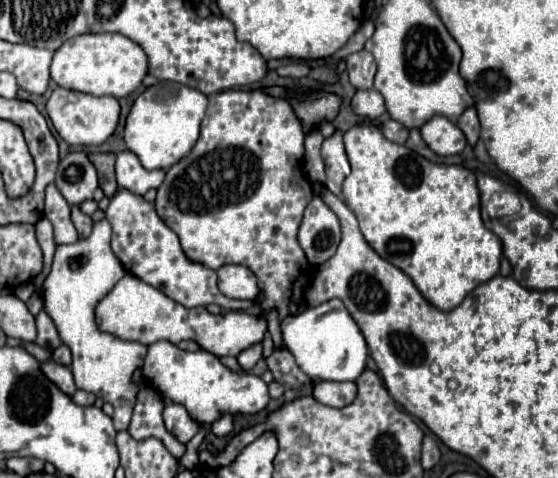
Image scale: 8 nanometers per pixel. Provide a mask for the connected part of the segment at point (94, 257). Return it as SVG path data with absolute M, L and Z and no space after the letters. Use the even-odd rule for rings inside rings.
M106 218L94 224L92 236L86 240L78 240L76 244L58 246L50 274L46 276L44 290L44 310L52 318L58 328L60 340L72 350L72 374L76 388L86 390L110 402L114 406L114 428L128 430L132 412L136 406L136 398L140 392L140 384L134 382L134 372L144 366L146 346L138 342L126 342L104 334L96 328L94 322L94 306L102 300L114 284L126 274L120 268L120 262L111 248L112 227ZM132 390L132 402L130 402Z

